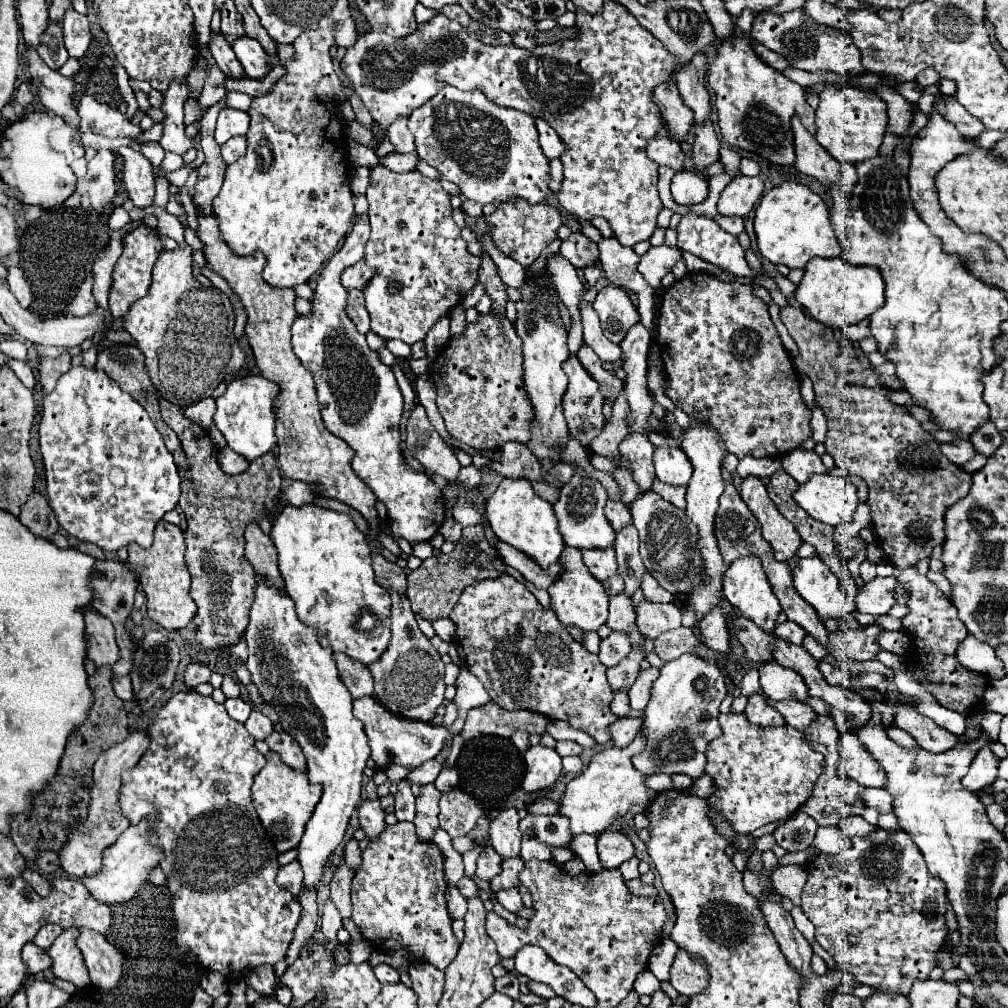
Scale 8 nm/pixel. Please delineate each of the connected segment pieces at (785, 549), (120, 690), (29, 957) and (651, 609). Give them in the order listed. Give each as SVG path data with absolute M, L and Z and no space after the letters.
M747 477L741 485L741 497L761 523L763 537L771 543L777 561L789 561L797 555L801 547L801 537L797 535L791 521L787 521L767 495L767 487L757 477Z
M129 675L113 679L113 689L115 689L115 693L117 693L119 699L123 699L123 701L135 701L135 691L133 691Z
M27 943L23 947L23 959L31 973L41 973L51 969L51 957L47 955L47 951L39 949L35 943Z
M643 601L637 609L637 627L647 637L659 637L665 631L681 627L681 611L673 603Z

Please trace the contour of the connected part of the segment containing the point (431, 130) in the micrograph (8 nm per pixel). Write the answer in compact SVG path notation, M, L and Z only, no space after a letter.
M445 85L429 103L409 115L409 129L415 135L417 155L445 179L459 185L465 199L481 205L525 199L537 205L551 197L549 159L539 145L535 115L501 107L481 89L459 91Z

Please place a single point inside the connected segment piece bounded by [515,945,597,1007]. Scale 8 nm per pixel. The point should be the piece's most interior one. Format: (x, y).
(533, 962)

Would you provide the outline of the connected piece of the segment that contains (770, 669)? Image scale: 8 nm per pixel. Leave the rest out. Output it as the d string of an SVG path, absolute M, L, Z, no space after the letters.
M767 663L759 669L759 673L761 691L773 701L805 701L809 697L809 689L803 677L793 669L785 669L779 663Z

